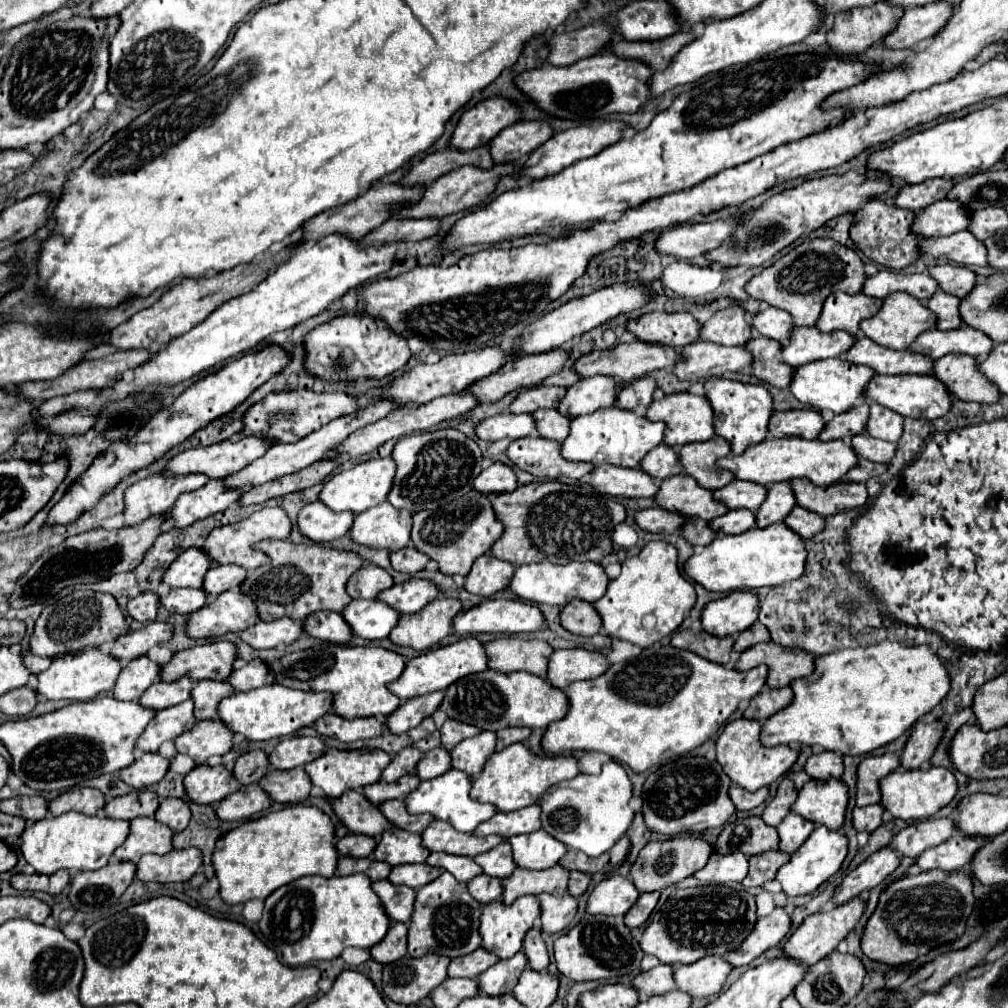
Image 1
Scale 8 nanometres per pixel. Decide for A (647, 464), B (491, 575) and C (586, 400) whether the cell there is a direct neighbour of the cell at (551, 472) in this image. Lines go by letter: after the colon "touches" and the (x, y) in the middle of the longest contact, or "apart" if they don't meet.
A: apart
B: apart
C: apart

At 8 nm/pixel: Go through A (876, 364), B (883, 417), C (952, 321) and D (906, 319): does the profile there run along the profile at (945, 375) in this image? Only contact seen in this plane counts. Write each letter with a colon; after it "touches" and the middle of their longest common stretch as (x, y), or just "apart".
A: touches (932, 366)
B: apart
C: apart
D: apart

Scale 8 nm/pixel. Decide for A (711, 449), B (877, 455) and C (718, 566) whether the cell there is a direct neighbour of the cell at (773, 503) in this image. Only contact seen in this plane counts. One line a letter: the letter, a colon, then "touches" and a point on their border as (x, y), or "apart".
A: apart
B: apart
C: touches (769, 525)

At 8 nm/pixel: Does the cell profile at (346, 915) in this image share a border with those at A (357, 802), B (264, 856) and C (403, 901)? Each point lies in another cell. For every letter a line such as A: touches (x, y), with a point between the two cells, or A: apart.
A: apart
B: touches (296, 879)
C: touches (381, 904)

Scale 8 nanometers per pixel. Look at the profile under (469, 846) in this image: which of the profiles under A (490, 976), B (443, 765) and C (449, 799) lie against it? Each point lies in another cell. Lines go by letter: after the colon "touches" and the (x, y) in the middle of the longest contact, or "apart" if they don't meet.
A: apart
B: apart
C: touches (452, 826)

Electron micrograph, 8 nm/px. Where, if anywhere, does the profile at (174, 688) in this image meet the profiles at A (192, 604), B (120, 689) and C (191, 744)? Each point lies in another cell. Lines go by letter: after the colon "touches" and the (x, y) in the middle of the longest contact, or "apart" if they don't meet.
A: apart
B: touches (147, 689)
C: apart

